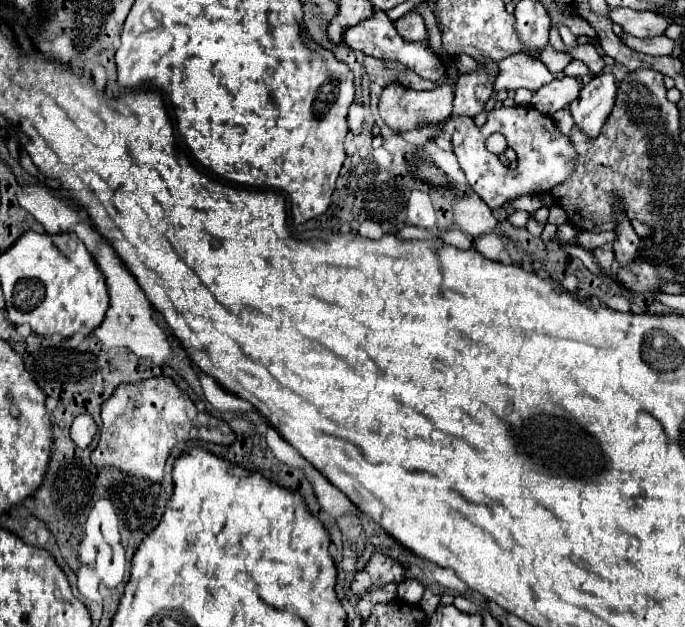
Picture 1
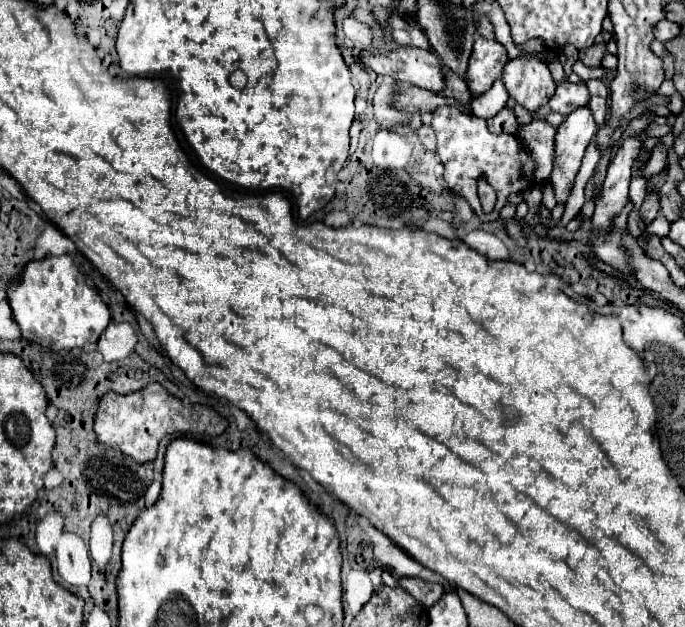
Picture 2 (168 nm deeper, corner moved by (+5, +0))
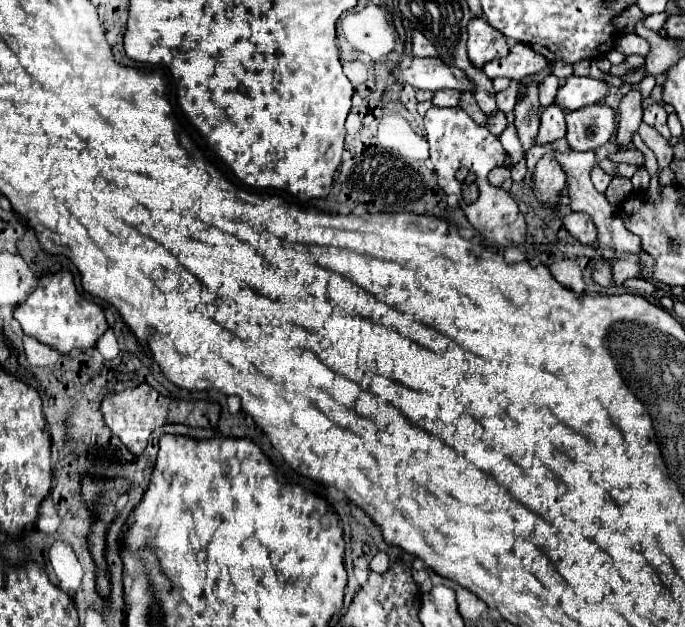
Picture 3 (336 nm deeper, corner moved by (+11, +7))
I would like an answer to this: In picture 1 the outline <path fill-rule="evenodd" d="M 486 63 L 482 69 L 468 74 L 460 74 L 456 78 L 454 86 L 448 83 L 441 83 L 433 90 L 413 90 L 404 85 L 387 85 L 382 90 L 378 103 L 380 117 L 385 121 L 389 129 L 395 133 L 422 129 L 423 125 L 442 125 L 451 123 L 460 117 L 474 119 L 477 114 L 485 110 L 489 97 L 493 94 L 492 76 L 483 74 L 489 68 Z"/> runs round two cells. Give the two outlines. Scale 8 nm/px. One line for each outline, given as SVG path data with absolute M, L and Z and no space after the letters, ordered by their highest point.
M486 63L482 69L468 74L460 74L454 84L454 100L451 114L446 123L460 117L474 119L485 110L489 97L493 94L492 76L483 74L489 68Z
M441 83L433 90L413 90L404 85L387 85L382 90L378 103L380 117L389 129L395 133L422 129L423 125L442 125L446 123L453 109L454 87L448 83Z

